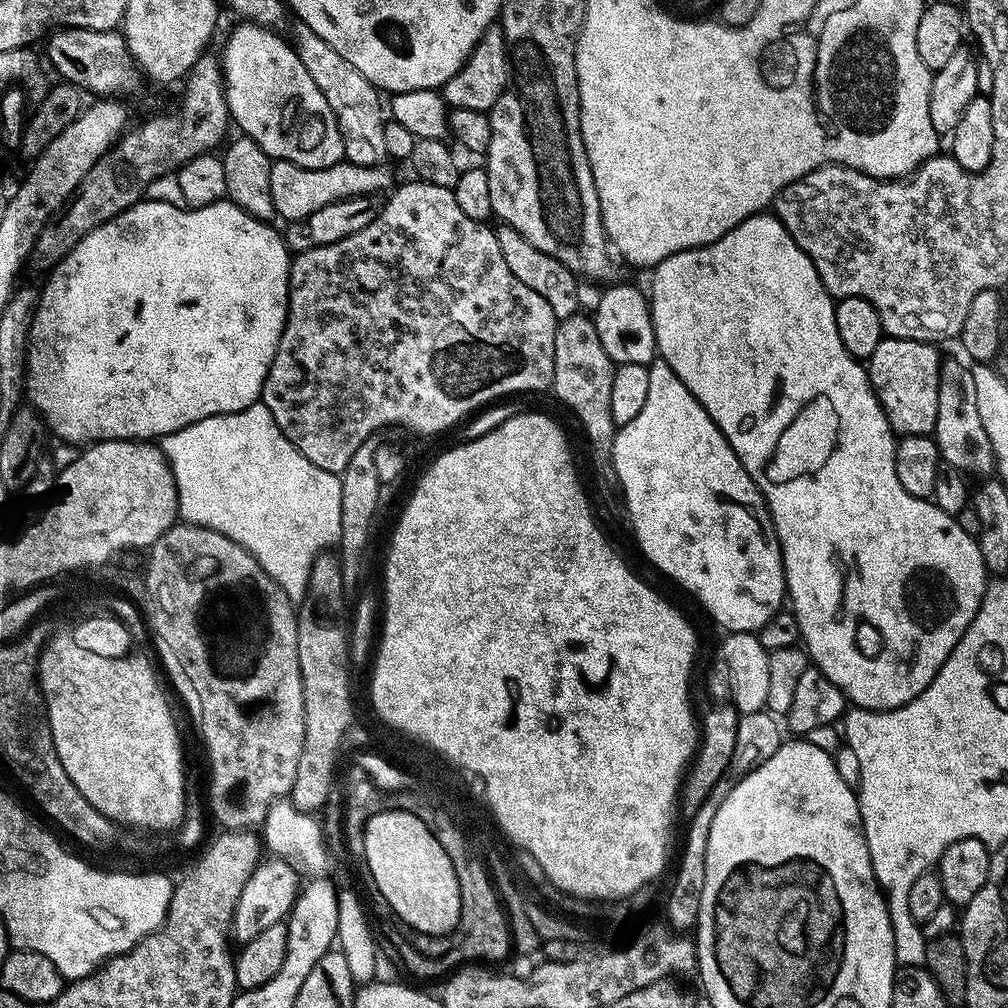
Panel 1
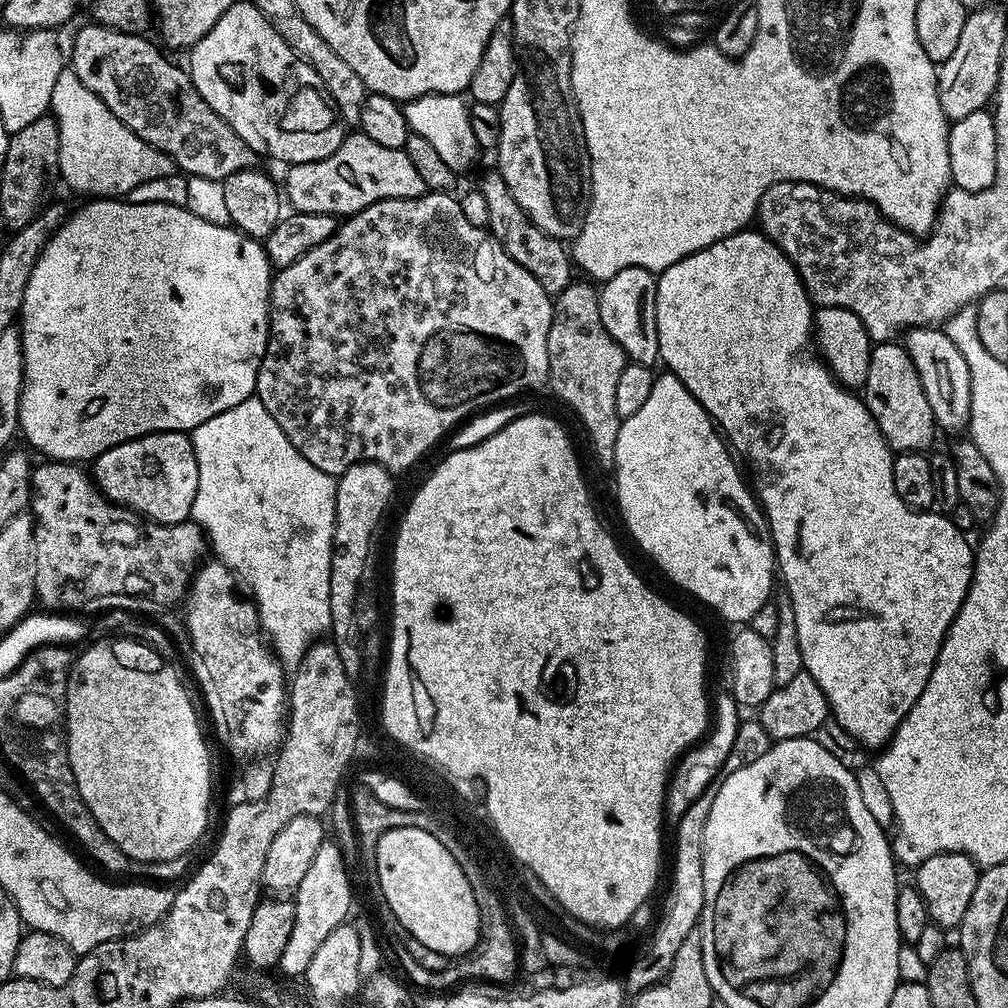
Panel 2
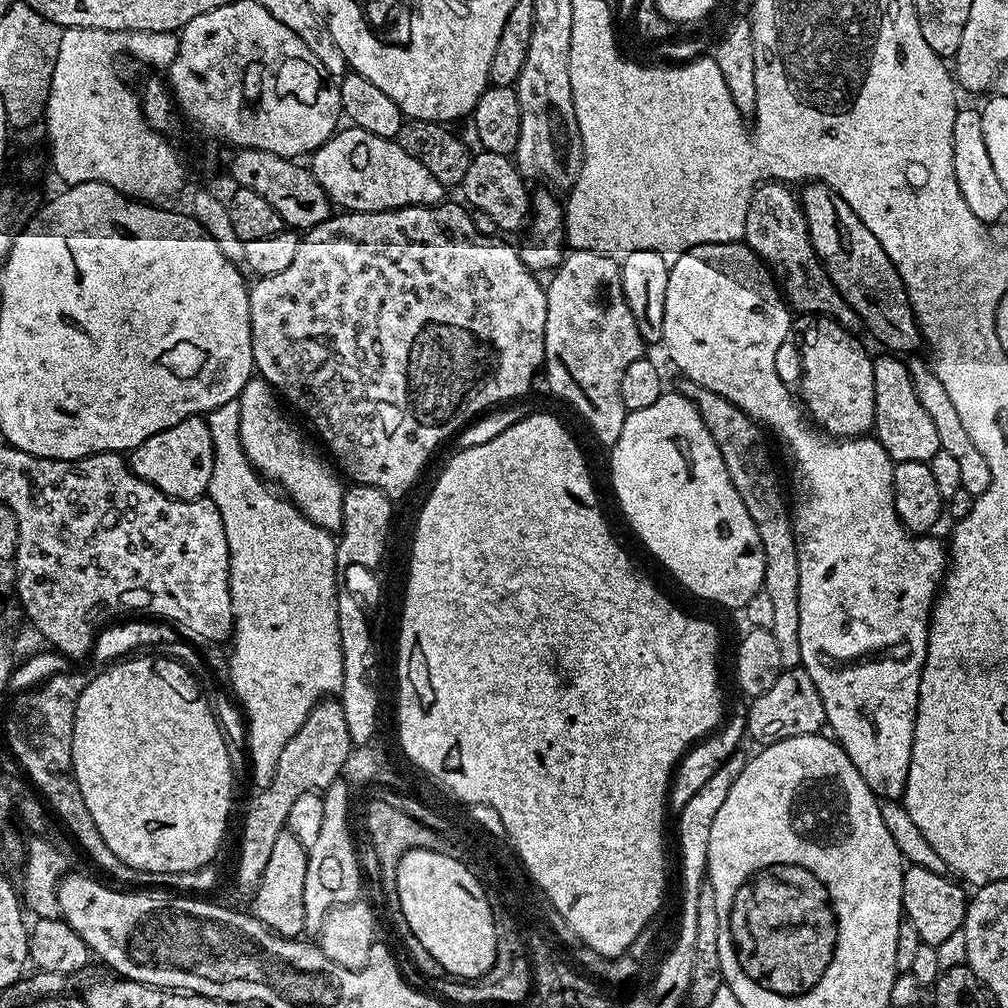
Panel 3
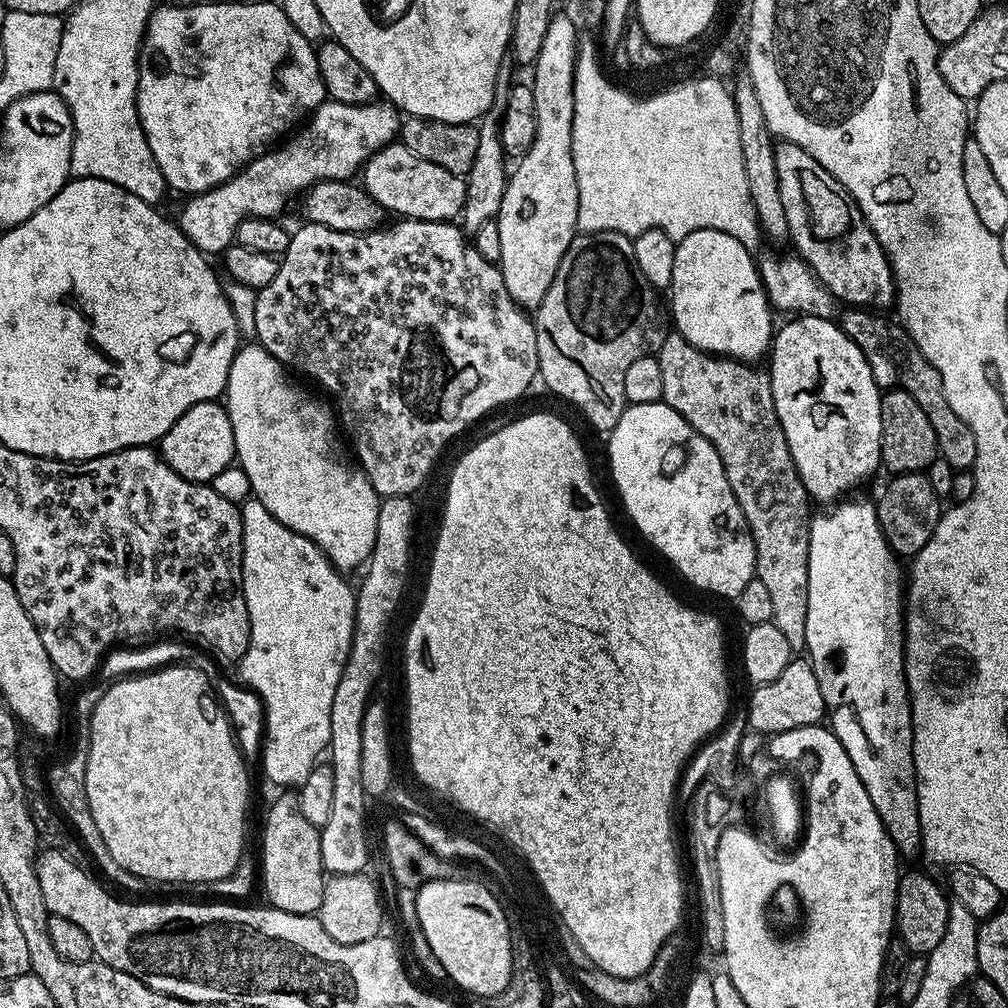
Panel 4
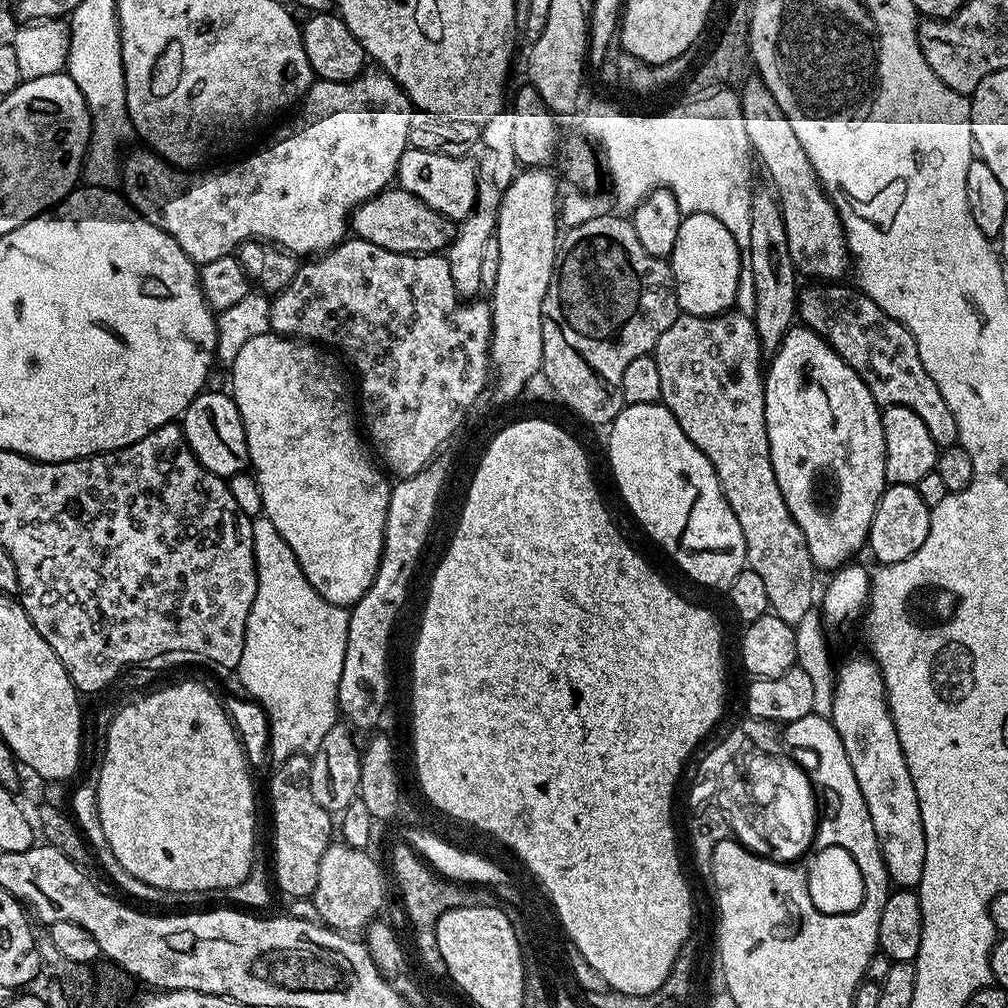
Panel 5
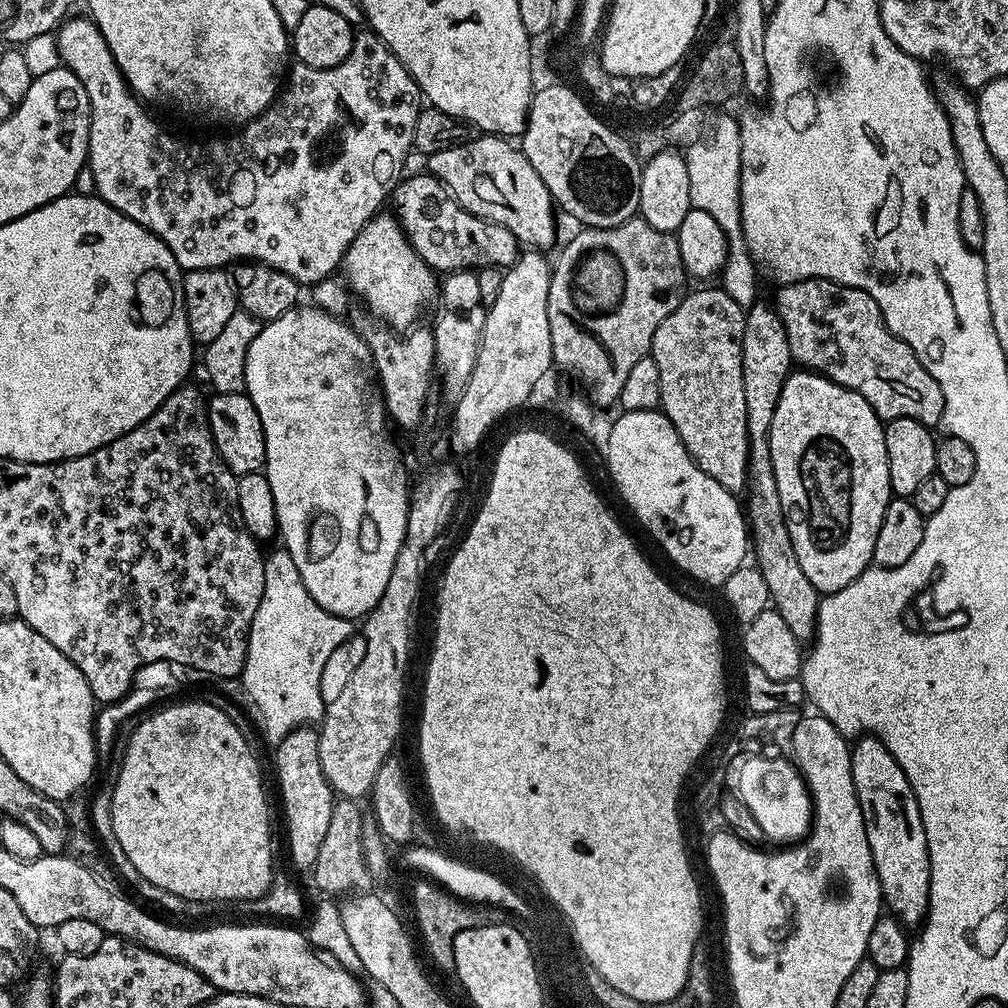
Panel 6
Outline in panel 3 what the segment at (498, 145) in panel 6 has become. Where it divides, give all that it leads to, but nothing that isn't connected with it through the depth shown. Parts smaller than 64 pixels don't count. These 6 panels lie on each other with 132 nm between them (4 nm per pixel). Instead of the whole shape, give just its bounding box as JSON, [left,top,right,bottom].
[310,127,446,212]

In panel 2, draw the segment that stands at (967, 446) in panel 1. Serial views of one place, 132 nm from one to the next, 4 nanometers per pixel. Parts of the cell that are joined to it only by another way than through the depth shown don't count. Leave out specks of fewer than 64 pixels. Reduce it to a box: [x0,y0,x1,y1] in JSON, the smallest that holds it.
[903,326,972,433]

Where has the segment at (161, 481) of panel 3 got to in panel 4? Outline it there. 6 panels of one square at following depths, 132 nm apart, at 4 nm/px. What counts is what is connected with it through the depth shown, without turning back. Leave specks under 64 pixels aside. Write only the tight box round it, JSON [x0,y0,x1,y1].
[158,400,236,484]

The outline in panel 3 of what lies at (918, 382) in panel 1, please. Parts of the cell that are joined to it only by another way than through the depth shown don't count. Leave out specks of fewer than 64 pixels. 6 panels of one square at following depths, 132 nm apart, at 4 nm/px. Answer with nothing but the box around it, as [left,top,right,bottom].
[872,354,940,464]

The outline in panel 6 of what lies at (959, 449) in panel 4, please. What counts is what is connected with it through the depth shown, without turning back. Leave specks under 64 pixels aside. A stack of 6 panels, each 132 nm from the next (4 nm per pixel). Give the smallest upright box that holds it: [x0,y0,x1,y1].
[774,278,943,426]

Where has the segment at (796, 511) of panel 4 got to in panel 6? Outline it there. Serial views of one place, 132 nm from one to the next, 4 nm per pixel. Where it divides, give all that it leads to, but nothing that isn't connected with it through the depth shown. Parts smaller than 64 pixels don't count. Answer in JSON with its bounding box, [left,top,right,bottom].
[651,287,748,494]

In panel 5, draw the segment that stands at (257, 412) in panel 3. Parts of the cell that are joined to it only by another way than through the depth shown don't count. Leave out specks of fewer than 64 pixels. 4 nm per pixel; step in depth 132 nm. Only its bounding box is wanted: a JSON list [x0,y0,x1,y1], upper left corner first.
[230,330,390,606]

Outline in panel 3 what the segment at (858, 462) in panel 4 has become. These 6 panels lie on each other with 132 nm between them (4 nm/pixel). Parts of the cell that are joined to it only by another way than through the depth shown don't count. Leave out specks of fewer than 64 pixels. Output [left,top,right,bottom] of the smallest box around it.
[798,318,874,438]

